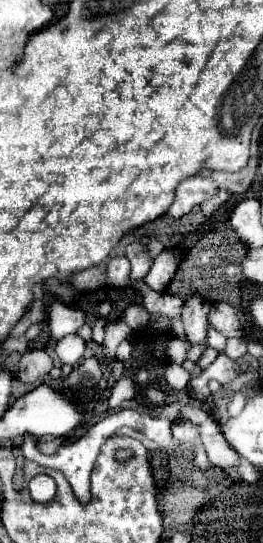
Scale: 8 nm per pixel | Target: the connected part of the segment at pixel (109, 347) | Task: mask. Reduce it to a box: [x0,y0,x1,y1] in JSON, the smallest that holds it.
[101,321,133,360]

